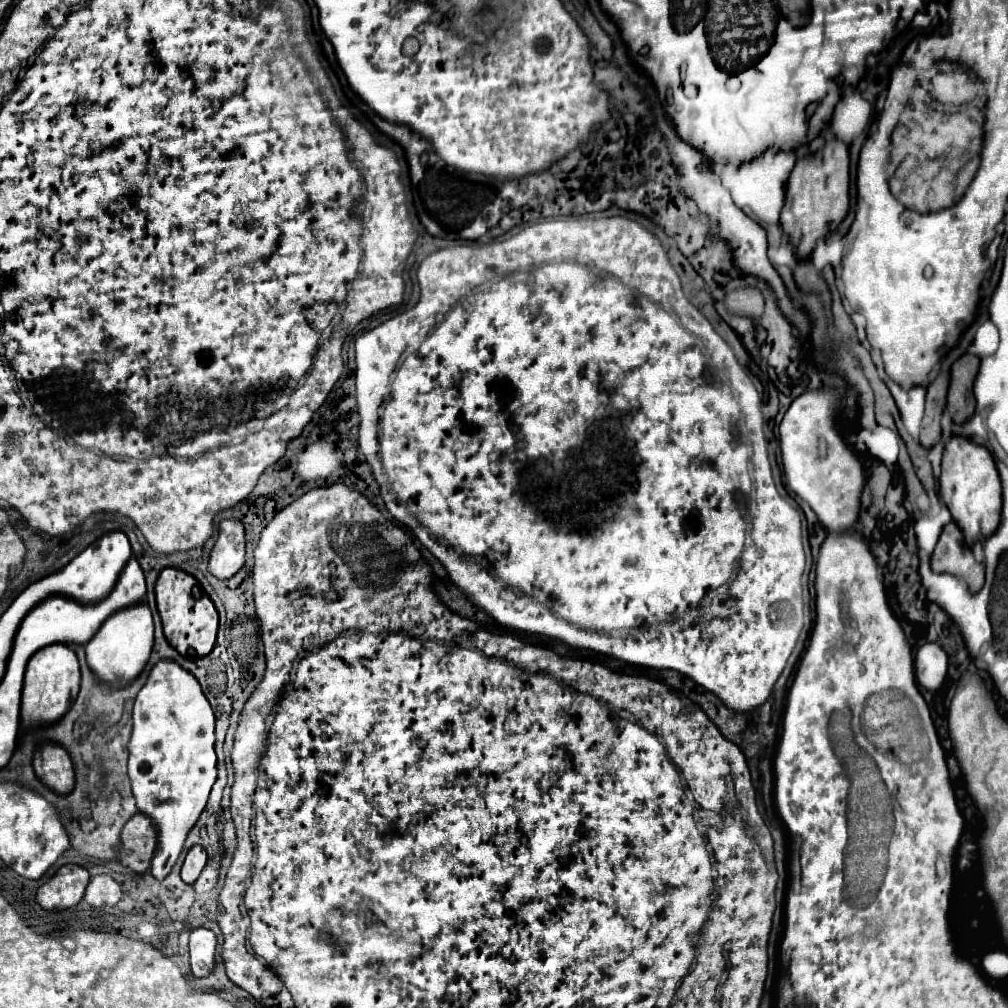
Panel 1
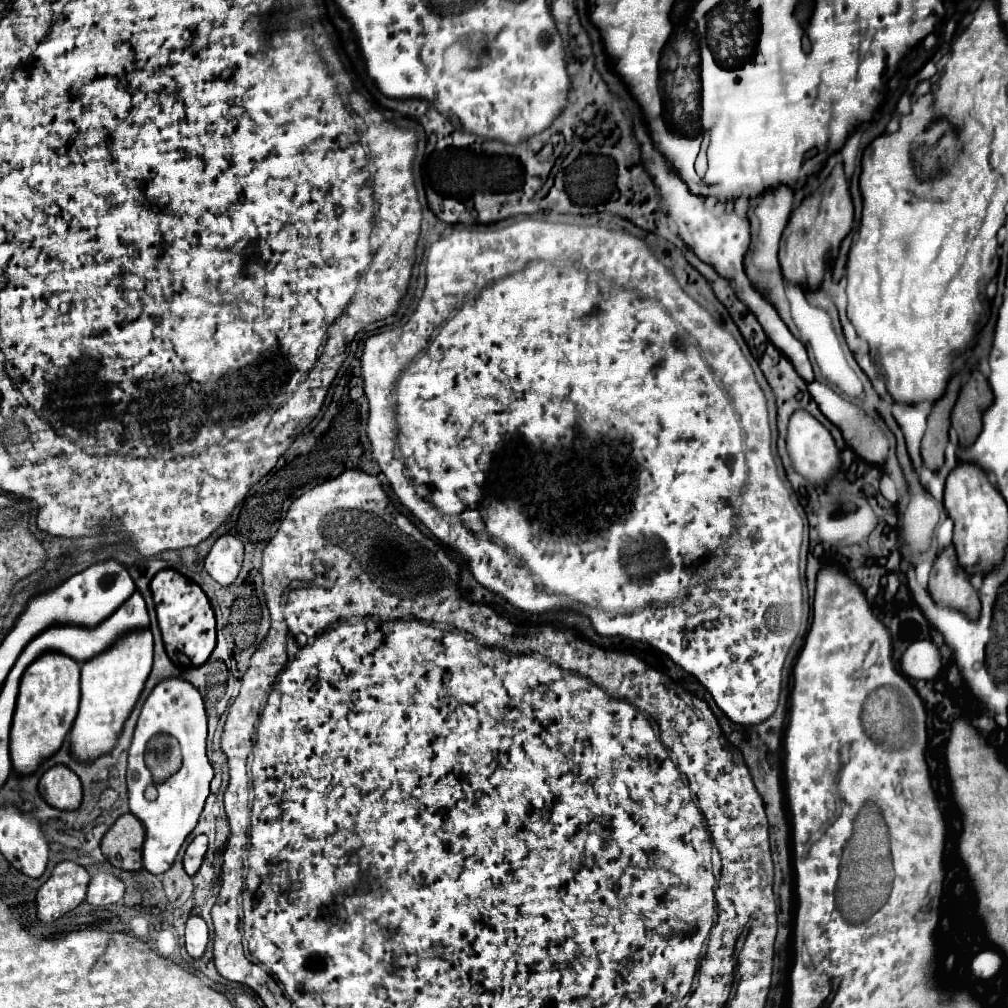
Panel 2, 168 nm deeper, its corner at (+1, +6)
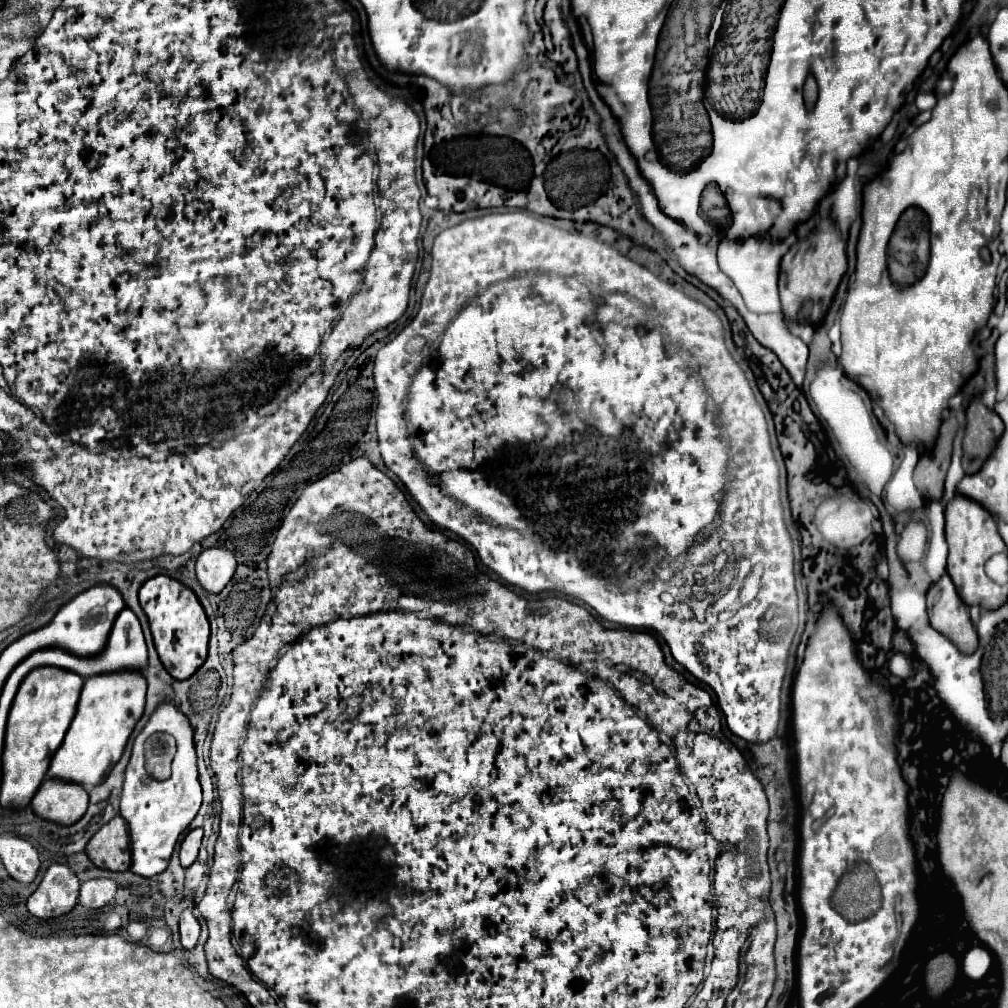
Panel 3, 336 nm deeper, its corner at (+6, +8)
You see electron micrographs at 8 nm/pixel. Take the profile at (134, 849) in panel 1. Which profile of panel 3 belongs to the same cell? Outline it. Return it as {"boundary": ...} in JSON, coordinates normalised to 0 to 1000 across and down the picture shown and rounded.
{"boundary":[[[113,810],[99,821],[85,839],[85,847],[95,861],[123,865],[131,857],[129,829],[121,810]]]}

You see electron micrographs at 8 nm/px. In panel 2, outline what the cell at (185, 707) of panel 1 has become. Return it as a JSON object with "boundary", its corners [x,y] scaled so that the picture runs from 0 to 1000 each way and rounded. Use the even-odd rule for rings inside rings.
{"boundary":[[[166,673],[150,685],[150,688],[146,690],[140,702],[130,744],[128,744],[128,760],[126,760],[128,802],[130,802],[130,808],[134,808],[144,819],[146,829],[142,837],[142,859],[150,867],[162,867],[170,861],[184,831],[195,819],[197,808],[207,790],[209,774],[211,774],[211,760],[205,752],[205,706],[203,706],[201,690],[189,677],[182,673]],[[154,728],[168,728],[176,732],[176,736],[180,738],[182,760],[170,772],[156,778],[158,788],[154,794],[146,794],[144,782],[152,778],[152,772],[148,762],[142,756],[142,746],[146,736]]]}

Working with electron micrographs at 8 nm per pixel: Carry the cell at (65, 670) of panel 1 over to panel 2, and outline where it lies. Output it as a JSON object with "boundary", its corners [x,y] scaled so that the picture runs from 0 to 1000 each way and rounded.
{"boundary":[[[45,647],[37,655],[33,655],[21,673],[17,702],[11,720],[11,756],[19,768],[35,766],[45,752],[49,752],[59,744],[66,726],[72,720],[76,702],[78,702],[78,657],[61,647]]]}

